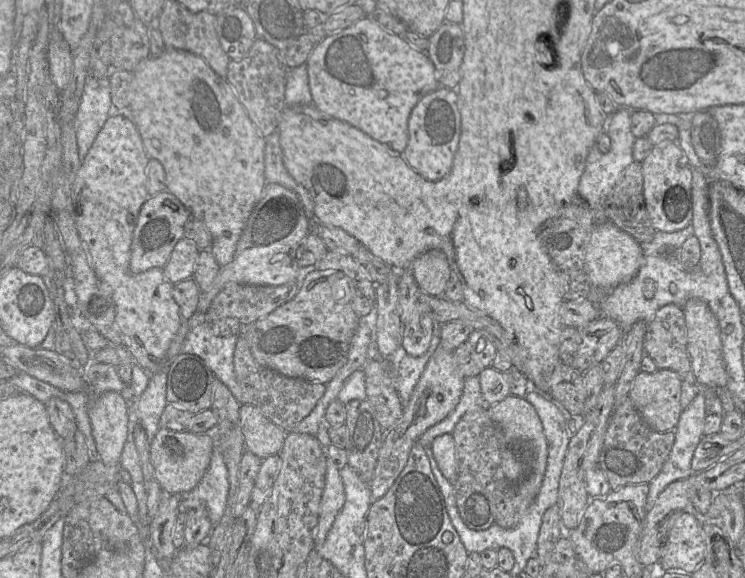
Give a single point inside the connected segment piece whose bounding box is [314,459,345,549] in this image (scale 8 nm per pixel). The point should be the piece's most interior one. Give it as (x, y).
(333, 498)

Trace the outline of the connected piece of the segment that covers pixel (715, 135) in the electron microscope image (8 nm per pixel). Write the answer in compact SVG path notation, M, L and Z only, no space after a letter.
M706 110L691 116L691 141L699 159L706 165L713 165L721 151L718 123Z

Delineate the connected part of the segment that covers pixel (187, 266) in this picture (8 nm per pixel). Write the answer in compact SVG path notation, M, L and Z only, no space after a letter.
M182 237L174 246L167 263L162 268L166 279L171 284L176 284L192 278L199 251L194 241Z

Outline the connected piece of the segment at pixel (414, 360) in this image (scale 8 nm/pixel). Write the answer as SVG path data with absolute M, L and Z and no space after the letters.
M435 323L433 336L426 353L419 357L406 355L397 366L397 378L394 380L394 384L403 404L403 410L410 400L414 387L425 370L429 359L440 346L440 342L440 326Z

